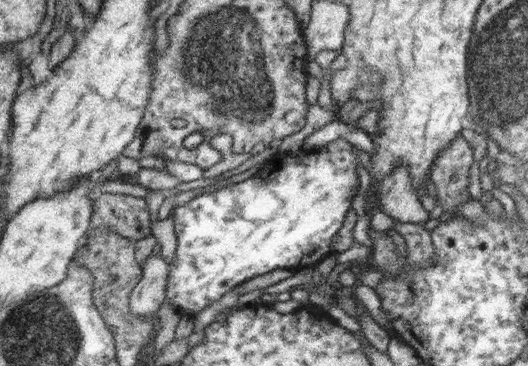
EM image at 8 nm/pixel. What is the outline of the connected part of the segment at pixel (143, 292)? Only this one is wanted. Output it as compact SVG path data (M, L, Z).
M150 255L144 262L143 268L145 269L145 275L142 276L142 281L138 284L138 287L134 288L131 296L131 308L133 308L133 313L137 314L137 316L156 317L157 311L167 300L166 286L169 278L169 264L162 255Z

